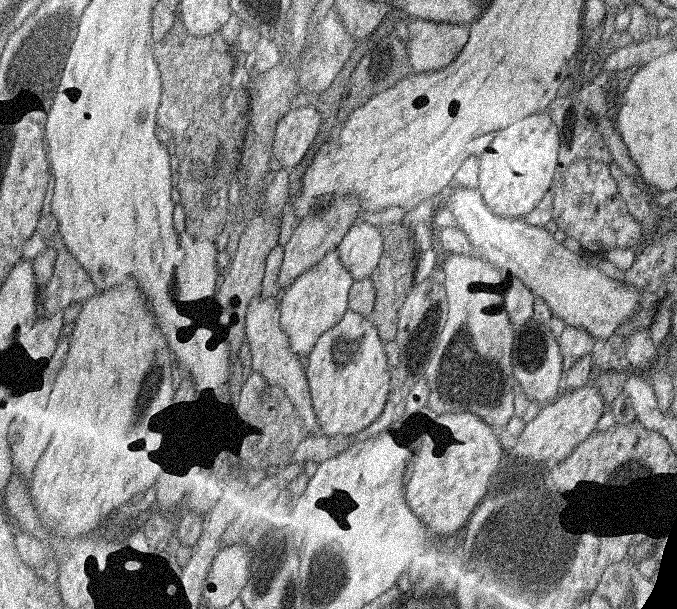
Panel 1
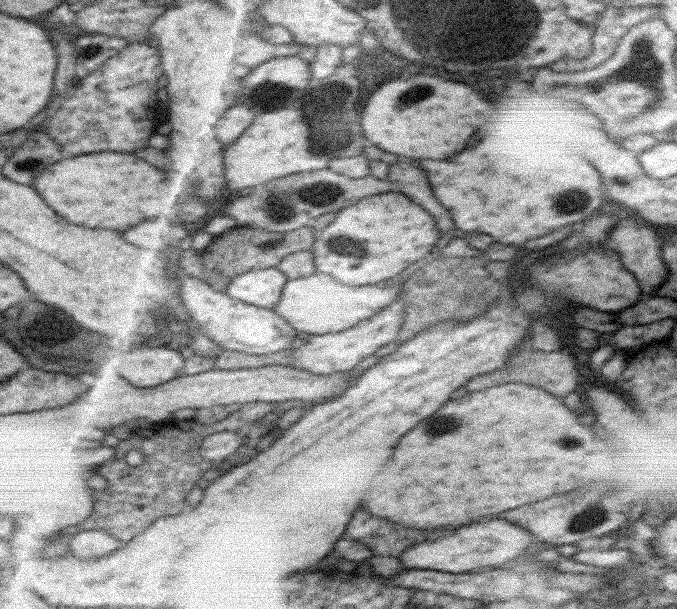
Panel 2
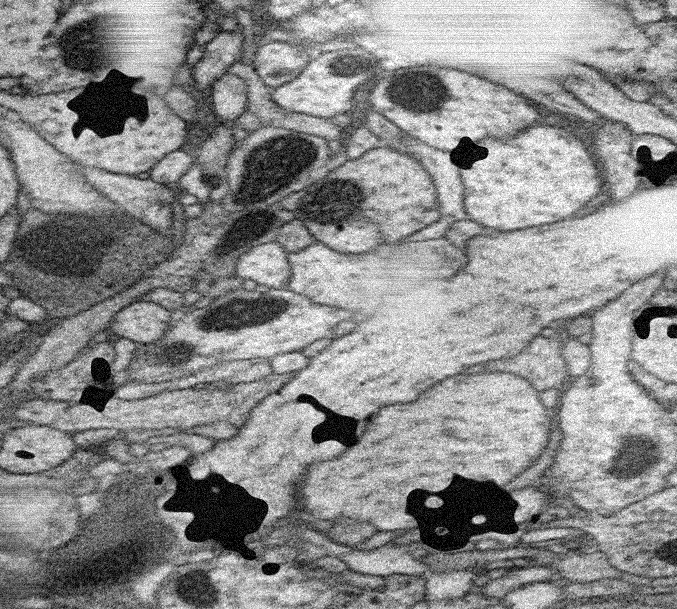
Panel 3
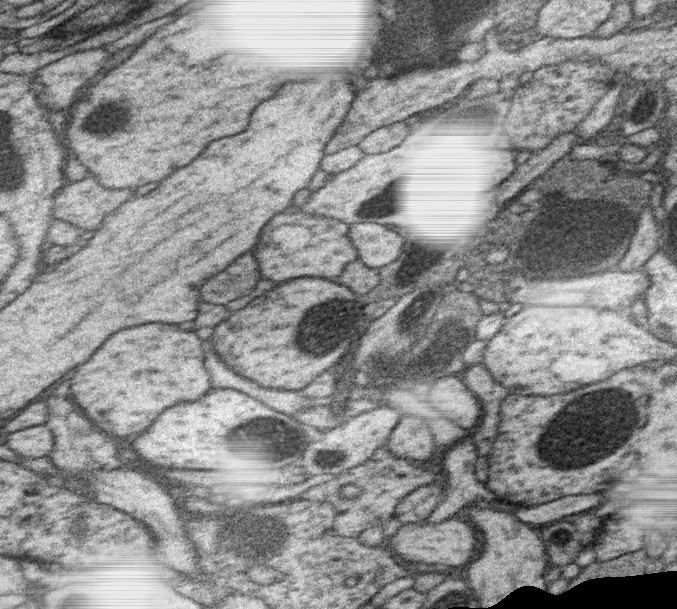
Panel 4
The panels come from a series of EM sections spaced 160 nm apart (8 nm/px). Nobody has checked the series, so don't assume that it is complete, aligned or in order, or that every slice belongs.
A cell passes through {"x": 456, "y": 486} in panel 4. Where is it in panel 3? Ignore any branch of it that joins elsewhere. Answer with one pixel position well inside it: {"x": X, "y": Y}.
{"x": 225, "y": 51}

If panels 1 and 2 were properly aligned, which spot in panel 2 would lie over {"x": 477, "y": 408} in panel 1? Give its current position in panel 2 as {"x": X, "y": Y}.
{"x": 349, "y": 112}

